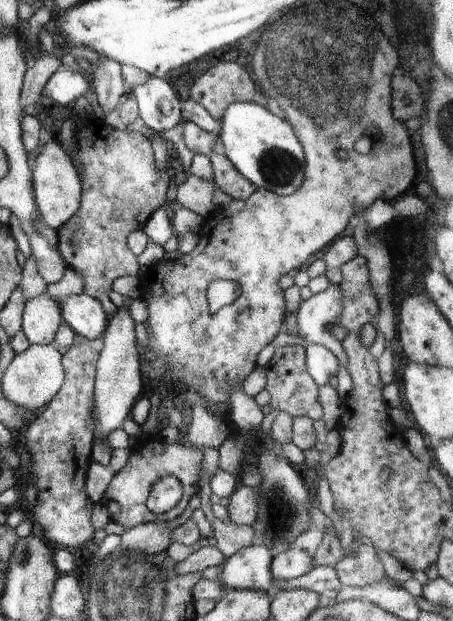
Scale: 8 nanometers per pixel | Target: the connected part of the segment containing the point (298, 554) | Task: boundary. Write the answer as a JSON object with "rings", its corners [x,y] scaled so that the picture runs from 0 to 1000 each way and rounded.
{"rings":[[[645,881],[607,886],[596,910],[603,932],[645,934],[653,932],[693,915],[691,897],[675,887],[662,887]]]}

